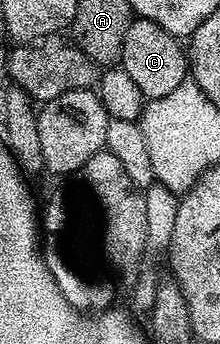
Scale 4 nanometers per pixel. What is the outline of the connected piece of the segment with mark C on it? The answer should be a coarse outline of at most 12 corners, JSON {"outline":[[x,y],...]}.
{"outline":[[133,18],[119,66],[145,100],[190,75],[177,36]]}

